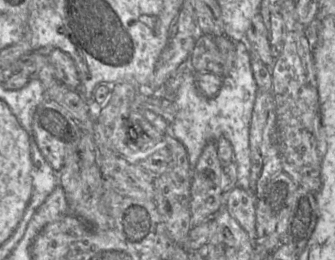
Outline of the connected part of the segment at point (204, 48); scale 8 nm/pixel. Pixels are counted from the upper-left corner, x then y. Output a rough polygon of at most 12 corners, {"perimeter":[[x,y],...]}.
{"perimeter":[[201,34],[190,55],[198,73],[227,76],[236,45]]}

